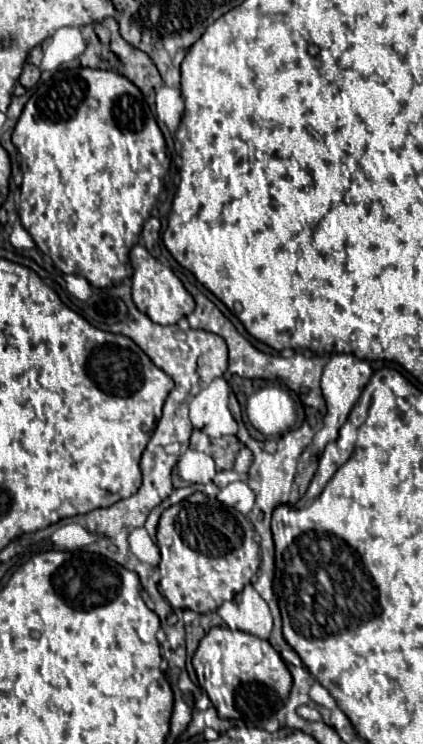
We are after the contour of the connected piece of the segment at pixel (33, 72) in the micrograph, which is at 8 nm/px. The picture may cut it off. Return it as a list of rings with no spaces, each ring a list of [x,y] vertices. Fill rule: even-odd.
[[[27,63],[27,65],[23,67],[23,73],[21,73],[19,81],[21,81],[21,85],[23,85],[25,89],[31,89],[31,87],[35,87],[35,83],[39,81],[39,75],[41,75],[41,71],[39,71],[35,65]]]

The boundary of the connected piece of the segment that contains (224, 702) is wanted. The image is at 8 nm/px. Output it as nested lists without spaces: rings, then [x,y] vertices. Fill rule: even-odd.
[[[213,627],[199,643],[199,649],[193,657],[193,667],[197,671],[201,687],[207,691],[211,703],[215,705],[219,717],[223,719],[243,719],[253,725],[273,717],[285,703],[291,691],[291,673],[281,659],[281,655],[271,647],[269,641],[253,637],[251,633],[231,631],[229,627]]]

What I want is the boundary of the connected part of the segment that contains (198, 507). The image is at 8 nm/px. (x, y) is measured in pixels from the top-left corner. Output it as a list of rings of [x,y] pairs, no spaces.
[[[193,493],[185,501],[163,511],[157,527],[157,545],[161,549],[161,589],[173,609],[191,609],[197,613],[217,611],[225,601],[231,601],[253,579],[259,569],[259,545],[253,539],[253,523],[239,511],[207,499],[203,493]]]

